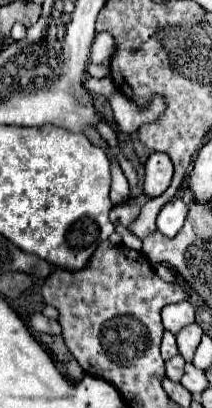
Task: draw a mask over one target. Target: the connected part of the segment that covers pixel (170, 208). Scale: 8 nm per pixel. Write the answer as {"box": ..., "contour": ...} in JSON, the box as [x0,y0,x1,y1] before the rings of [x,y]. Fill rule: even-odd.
{"box":[158,197,188,237],"contour":[[[174,197],[162,207],[162,213],[158,215],[158,231],[166,237],[174,237],[182,229],[186,213],[188,205],[182,201],[182,197]]]}

